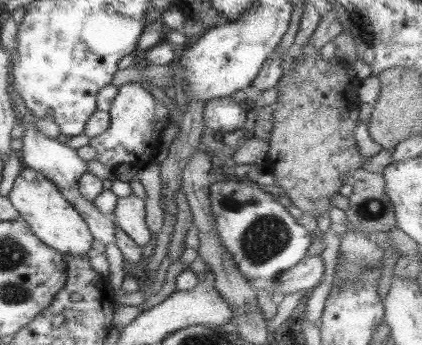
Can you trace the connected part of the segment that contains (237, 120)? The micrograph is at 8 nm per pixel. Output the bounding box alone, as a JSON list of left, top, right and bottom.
[201,96,247,137]

